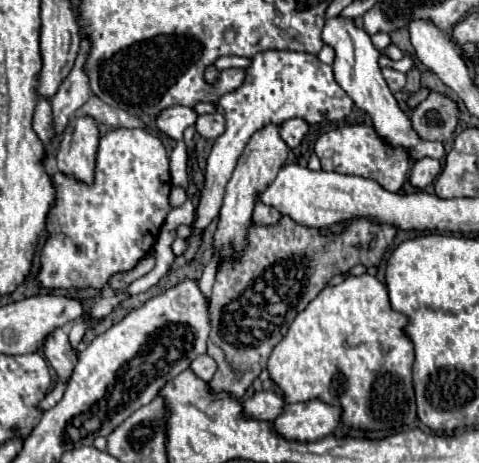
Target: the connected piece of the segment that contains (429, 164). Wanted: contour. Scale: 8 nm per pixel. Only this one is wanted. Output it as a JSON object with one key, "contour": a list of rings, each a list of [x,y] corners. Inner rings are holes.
{"contour":[[[423,158],[417,160],[411,166],[411,174],[409,174],[409,182],[413,188],[425,188],[429,186],[441,172],[441,164],[435,158]]]}

